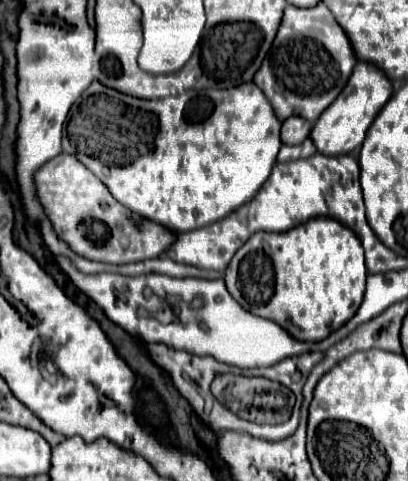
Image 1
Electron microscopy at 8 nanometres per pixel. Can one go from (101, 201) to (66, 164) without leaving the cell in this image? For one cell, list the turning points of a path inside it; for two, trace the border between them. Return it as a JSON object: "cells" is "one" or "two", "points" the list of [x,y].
{"cells":"one","points":[[85,181]]}

